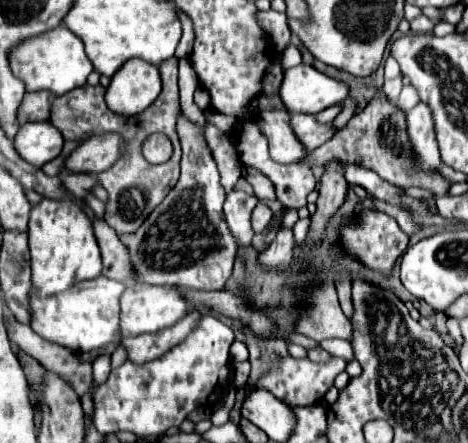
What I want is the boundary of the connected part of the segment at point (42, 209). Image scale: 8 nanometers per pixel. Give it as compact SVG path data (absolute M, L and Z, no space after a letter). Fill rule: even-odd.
M41 200L31 208L29 218L29 252L31 252L31 282L41 298L69 290L79 280L95 280L101 276L103 262L89 220L75 202Z

